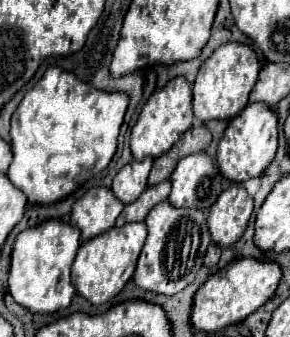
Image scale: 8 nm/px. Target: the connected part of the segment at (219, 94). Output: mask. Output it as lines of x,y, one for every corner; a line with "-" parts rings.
226,43
224,47
218,47
212,53
212,57
202,63
198,77
194,81
194,87
192,87
194,117
200,121
236,117
248,105
248,95
254,83
258,81
258,73
260,73
260,63
252,47
242,43

